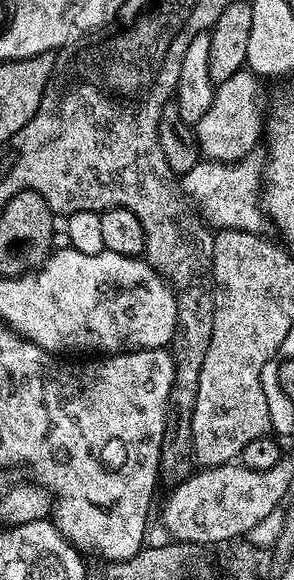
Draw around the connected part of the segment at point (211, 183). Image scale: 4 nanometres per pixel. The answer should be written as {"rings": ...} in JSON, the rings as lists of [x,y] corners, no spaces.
{"rings":[[[262,151],[251,152],[232,164],[222,164],[216,160],[200,159],[193,170],[182,173],[181,187],[184,196],[191,201],[196,212],[212,229],[241,230],[267,234],[273,225],[261,203],[261,193],[265,183],[265,156]]]}

